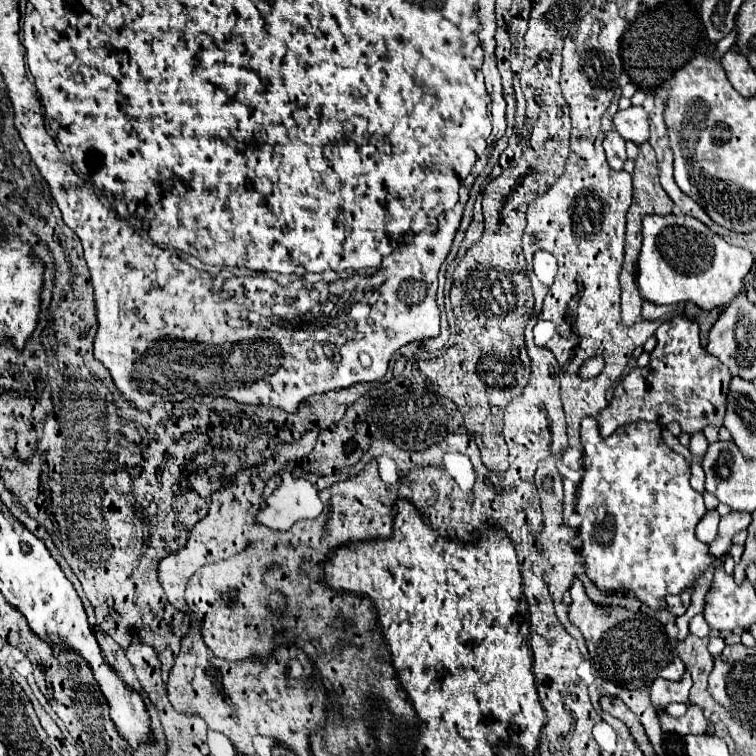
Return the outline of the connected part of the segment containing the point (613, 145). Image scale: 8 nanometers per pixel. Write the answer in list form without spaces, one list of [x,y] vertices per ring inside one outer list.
[[[609,131],[609,135],[603,139],[603,149],[611,169],[621,171],[627,159],[627,153],[625,153],[625,141],[621,139],[621,135],[617,135],[617,131]]]

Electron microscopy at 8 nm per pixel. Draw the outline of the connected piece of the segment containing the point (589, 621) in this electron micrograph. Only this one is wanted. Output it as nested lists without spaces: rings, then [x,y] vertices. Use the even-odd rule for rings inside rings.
[[[579,579],[571,585],[571,607],[569,619],[579,627],[585,637],[585,645],[593,659],[597,673],[627,689],[649,687],[657,677],[665,677],[671,681],[681,681],[685,673],[685,665],[681,663],[675,643],[665,633],[665,627],[659,619],[649,617],[645,613],[635,613],[625,607],[603,607],[593,603],[585,587]]]

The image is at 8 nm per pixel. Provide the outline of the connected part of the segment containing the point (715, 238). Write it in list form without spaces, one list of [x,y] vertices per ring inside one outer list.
[[[645,215],[643,247],[639,253],[639,293],[657,305],[691,301],[705,311],[731,303],[743,291],[743,279],[753,265],[751,251],[729,245],[705,223],[689,215]]]

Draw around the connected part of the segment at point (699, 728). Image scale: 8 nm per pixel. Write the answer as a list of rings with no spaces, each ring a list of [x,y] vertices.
[[[691,705],[689,711],[679,719],[673,719],[673,717],[661,713],[661,727],[665,727],[665,731],[675,731],[681,735],[705,733],[707,731],[707,719],[703,717],[703,711],[697,705]]]

